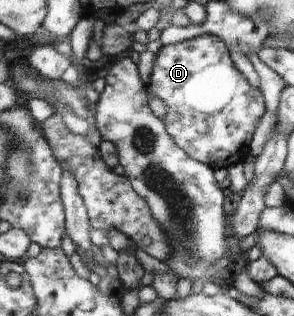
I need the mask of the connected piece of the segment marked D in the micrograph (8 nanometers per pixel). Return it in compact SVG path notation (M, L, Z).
M200 35L163 45L156 53L148 93L152 93L152 97L160 99L166 105L166 115L162 120L171 137L192 158L211 166L218 175L225 173L234 163L246 161L244 155L250 155L250 141L254 141L255 130L267 111L263 93L260 93L260 89L254 89L232 61L224 41L214 35Z

